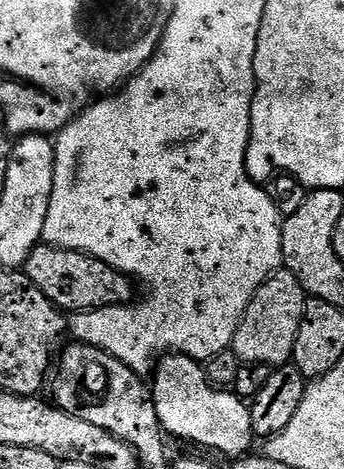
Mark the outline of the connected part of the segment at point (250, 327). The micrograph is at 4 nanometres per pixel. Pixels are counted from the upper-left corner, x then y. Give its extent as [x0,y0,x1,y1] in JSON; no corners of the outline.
[232,269,307,369]

